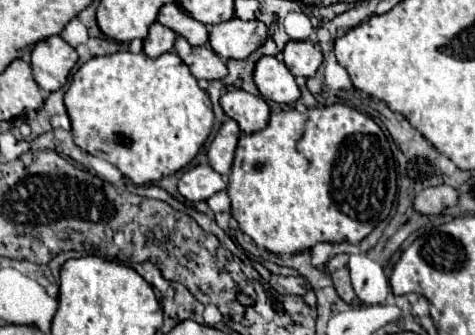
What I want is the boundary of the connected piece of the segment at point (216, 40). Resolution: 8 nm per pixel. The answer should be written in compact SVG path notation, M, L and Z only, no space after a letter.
M232 17L210 29L210 45L222 59L246 59L252 51L256 51L264 43L264 39L266 39L266 25L258 19L244 21L244 19Z

